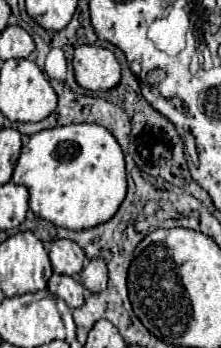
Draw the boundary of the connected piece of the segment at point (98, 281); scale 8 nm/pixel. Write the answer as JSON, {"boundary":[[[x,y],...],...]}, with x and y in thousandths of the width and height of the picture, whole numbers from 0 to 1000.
{"boundary":[[[403,747],[403,759],[357,787],[357,810],[412,839],[466,839],[484,828],[484,759],[475,747]]]}

